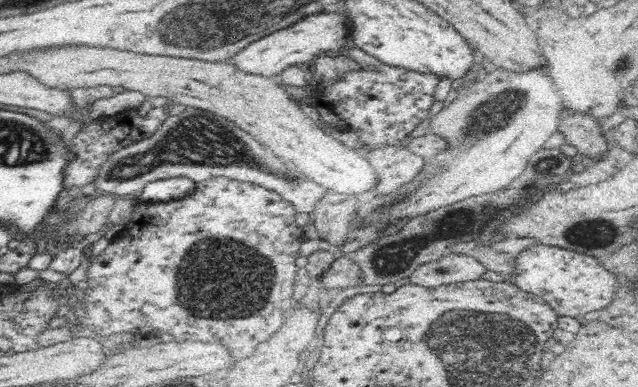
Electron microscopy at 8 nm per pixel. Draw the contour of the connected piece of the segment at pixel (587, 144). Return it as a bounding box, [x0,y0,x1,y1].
[558,115,607,158]

